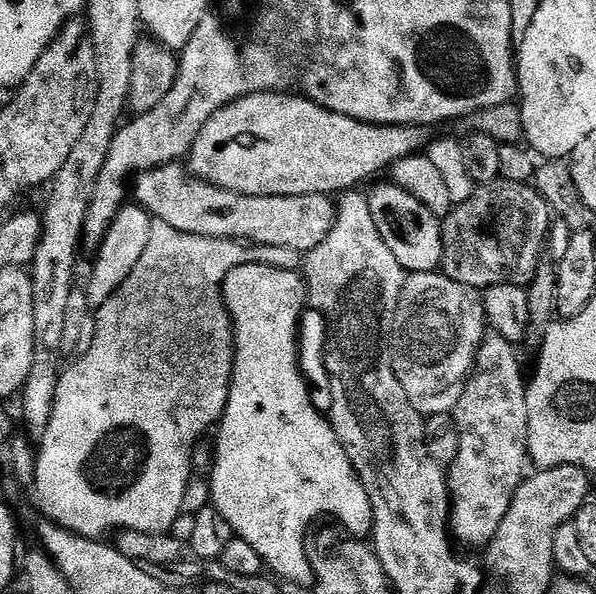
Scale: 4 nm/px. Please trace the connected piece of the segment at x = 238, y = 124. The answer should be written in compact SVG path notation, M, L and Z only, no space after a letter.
M253 93L250 97L242 97L230 105L225 105L212 119L208 119L206 126L200 131L194 145L188 154L188 168L195 177L202 181L212 183L221 189L227 189L240 195L252 195L253 197L291 197L292 195L312 195L313 193L325 193L327 195L341 195L353 190L357 181L366 181L369 177L377 175L381 169L389 170L400 159L421 154L429 146L432 134L429 128L420 125L369 125L367 121L357 121L351 117L345 117L339 113L328 111L316 103L309 101L301 95L289 93Z

